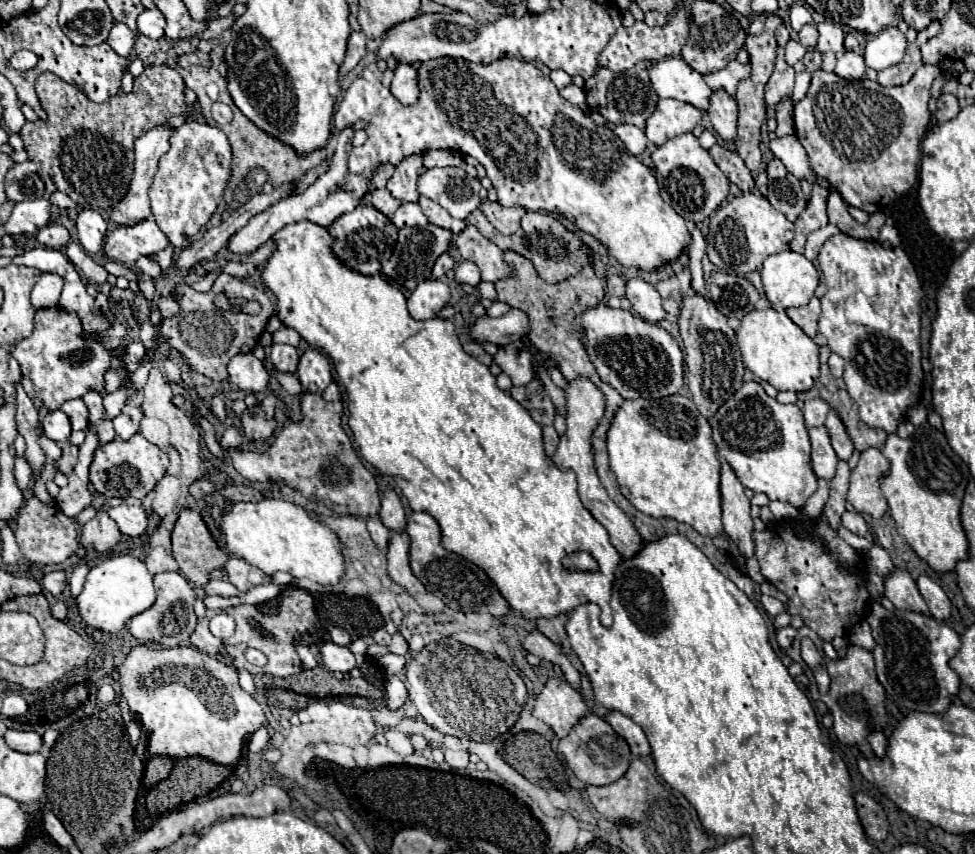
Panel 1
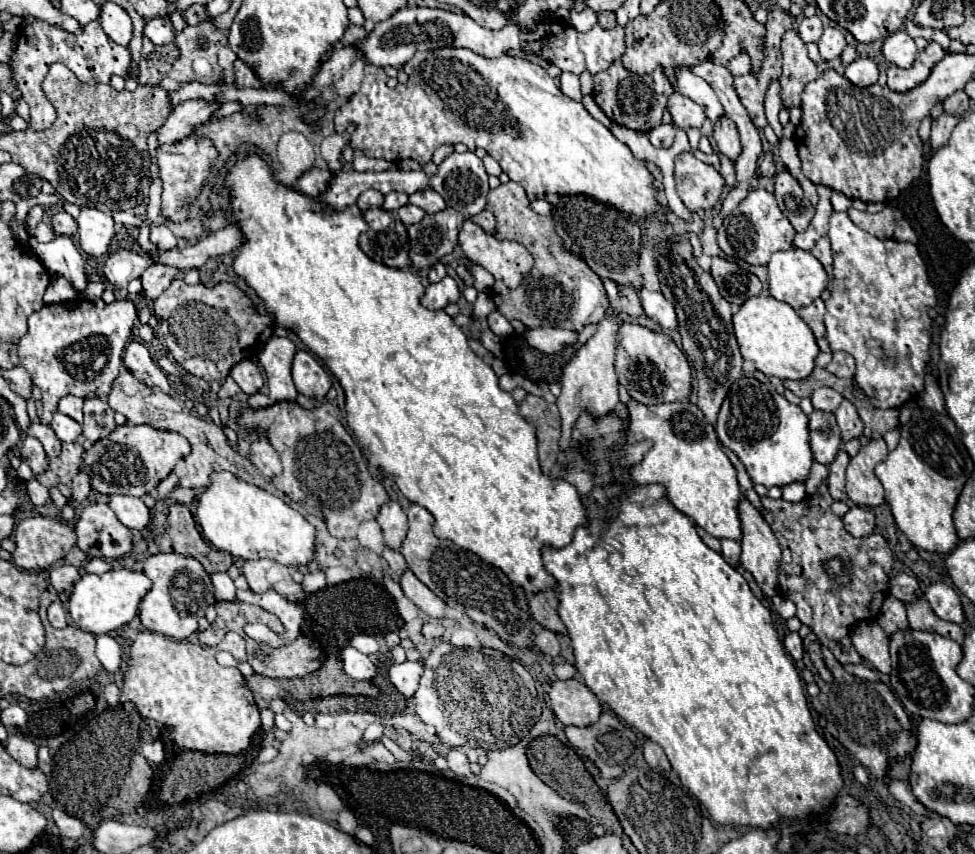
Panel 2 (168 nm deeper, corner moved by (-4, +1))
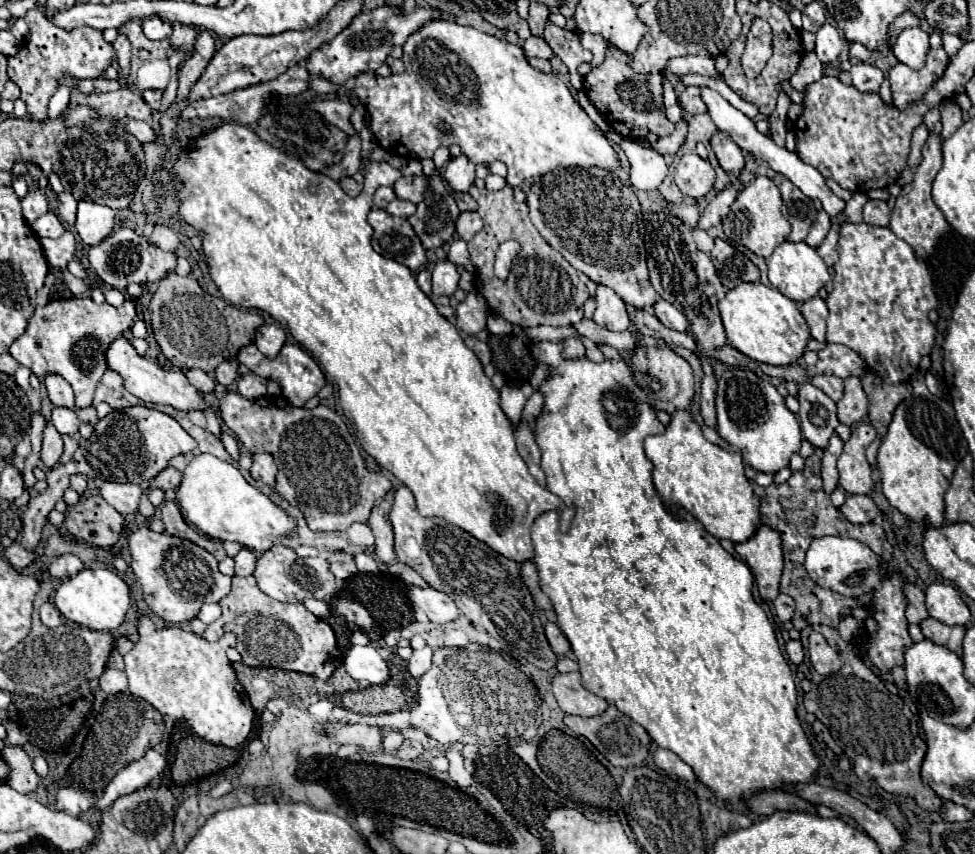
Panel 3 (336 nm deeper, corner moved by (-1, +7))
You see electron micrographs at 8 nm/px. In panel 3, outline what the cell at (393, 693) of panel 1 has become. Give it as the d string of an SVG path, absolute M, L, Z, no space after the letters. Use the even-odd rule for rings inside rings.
M429 646L413 652L413 656L409 658L409 672L413 678L421 678L431 668L431 656L433 650Z

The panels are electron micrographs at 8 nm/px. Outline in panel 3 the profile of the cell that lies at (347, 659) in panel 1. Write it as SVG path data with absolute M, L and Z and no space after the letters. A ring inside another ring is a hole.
M351 646L343 664L357 682L383 684L389 678L389 668L373 646Z

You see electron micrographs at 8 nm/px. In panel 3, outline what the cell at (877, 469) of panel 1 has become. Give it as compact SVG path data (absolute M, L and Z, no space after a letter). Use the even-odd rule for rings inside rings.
M859 424L851 438L845 442L843 454L837 462L839 486L847 494L869 494L873 490L871 466L865 458L867 446L875 440L877 432L869 424Z

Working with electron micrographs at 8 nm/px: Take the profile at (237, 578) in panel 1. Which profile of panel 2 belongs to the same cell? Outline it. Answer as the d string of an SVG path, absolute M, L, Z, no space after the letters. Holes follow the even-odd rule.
M248 560L242 566L242 574L246 576L250 588L258 594L276 590L294 602L300 602L308 596L304 588L292 580L290 568L276 560Z

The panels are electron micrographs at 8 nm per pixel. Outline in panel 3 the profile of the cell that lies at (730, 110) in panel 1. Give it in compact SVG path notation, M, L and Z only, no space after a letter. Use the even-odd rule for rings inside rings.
M717 130L711 138L711 148L721 164L723 170L733 172L733 176L739 176L743 170L743 152L741 148L731 140L731 136L727 136L727 132Z

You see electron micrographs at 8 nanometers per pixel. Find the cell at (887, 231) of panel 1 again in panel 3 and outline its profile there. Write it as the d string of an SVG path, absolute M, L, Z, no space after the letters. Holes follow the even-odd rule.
M931 132L927 144L923 146L923 162L919 164L919 168L917 168L917 172L913 176L913 182L907 184L907 186L903 186L903 190L901 190L901 194L899 194L897 202L895 202L895 210L891 212L891 230L899 238L903 238L915 250L915 254L921 260L925 260L933 252L939 236L949 230L949 224L945 222L941 210L935 206L935 202L931 198L931 184L933 184L939 168L943 166L941 146L943 146L941 136L935 134L935 132Z

